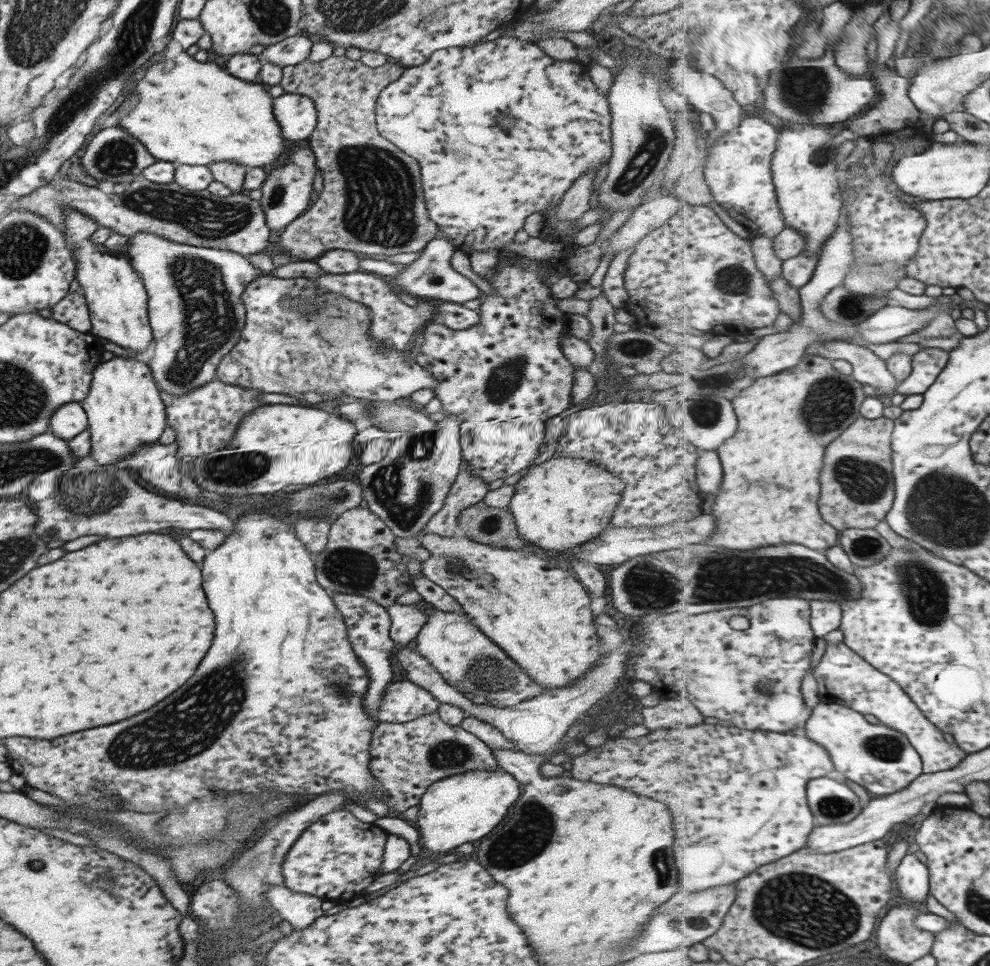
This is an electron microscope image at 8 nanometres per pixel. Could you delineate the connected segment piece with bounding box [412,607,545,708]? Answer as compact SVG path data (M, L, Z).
M435 607L426 610L426 624L422 632L414 638L412 647L426 658L429 664L442 676L442 679L460 692L467 700L475 692L483 702L503 708L519 704L544 692L530 679L514 660L487 638L463 613L443 612Z

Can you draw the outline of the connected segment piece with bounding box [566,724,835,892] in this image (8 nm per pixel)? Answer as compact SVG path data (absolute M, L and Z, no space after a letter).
M697 725L697 750L693 726L677 730L653 730L647 736L635 740L607 740L603 746L591 750L588 748L584 754L571 759L571 769L566 773L577 780L621 786L635 794L665 802L675 828L673 860L677 868L676 890L680 892L699 892L738 883L763 866L806 848L810 842L810 834L817 826L814 812L807 800L808 784L811 779L835 770L825 746L819 746L811 738L763 730L751 732L739 730L735 726L713 726L711 762L711 726L713 725Z

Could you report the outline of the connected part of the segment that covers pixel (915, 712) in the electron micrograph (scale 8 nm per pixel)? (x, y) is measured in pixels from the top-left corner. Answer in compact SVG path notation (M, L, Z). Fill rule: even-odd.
M844 641L827 644L821 660L813 668L813 675L819 688L826 694L833 694L839 700L845 700L848 707L863 714L872 714L880 723L905 734L911 745L922 756L925 773L953 770L961 767L963 760L967 758L968 754L957 744L949 745L942 729L926 717L906 689L890 676L875 668L870 662L867 662Z

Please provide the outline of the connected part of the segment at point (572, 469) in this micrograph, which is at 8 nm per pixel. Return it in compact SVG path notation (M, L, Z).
M552 455L547 461L528 468L527 473L514 484L508 511L513 517L518 537L521 537L531 549L539 553L540 548L555 552L575 551L581 543L586 543L595 536L599 537L618 505L622 490L623 482L618 476L586 460L586 457Z

